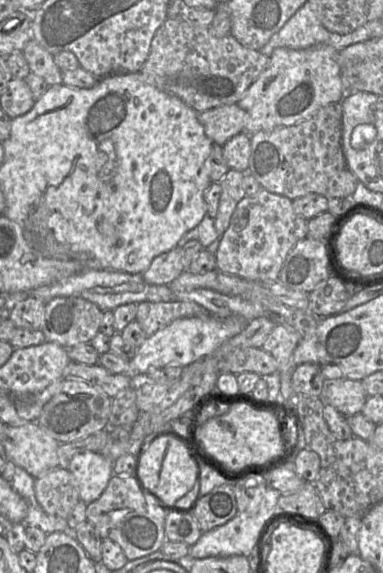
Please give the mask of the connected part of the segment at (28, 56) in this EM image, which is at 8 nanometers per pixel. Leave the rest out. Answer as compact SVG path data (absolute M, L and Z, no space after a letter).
M31 39L22 50L30 71L42 77L49 86L62 84L62 71L55 64L53 55Z

